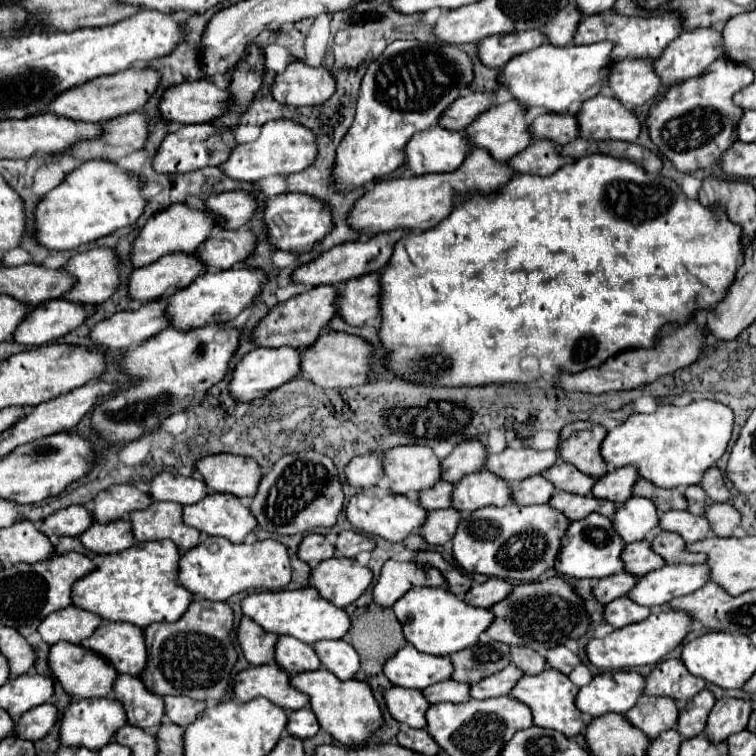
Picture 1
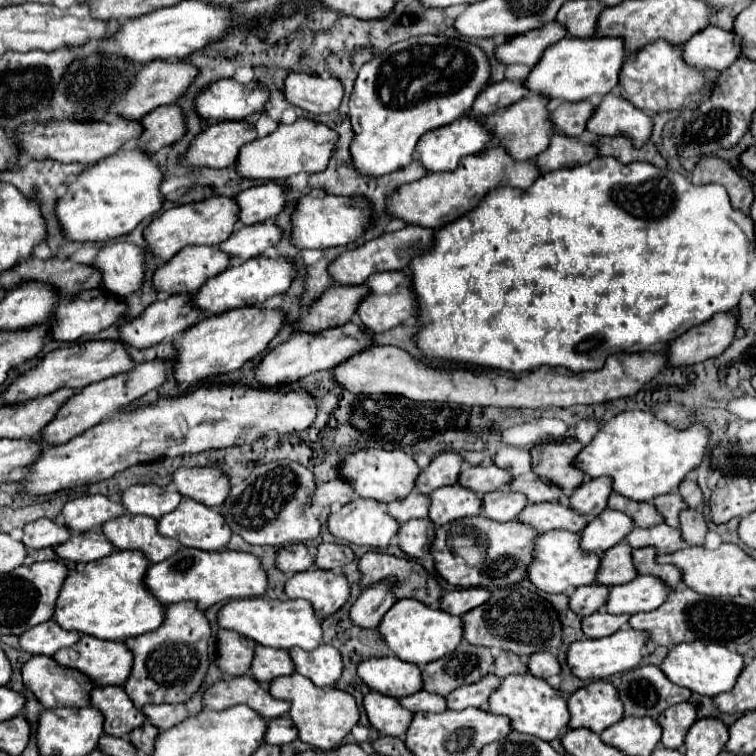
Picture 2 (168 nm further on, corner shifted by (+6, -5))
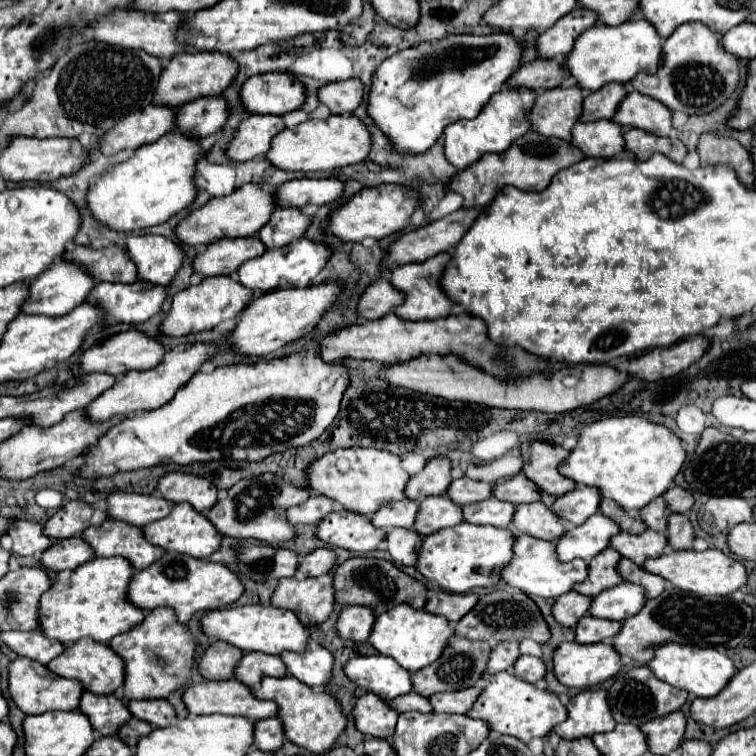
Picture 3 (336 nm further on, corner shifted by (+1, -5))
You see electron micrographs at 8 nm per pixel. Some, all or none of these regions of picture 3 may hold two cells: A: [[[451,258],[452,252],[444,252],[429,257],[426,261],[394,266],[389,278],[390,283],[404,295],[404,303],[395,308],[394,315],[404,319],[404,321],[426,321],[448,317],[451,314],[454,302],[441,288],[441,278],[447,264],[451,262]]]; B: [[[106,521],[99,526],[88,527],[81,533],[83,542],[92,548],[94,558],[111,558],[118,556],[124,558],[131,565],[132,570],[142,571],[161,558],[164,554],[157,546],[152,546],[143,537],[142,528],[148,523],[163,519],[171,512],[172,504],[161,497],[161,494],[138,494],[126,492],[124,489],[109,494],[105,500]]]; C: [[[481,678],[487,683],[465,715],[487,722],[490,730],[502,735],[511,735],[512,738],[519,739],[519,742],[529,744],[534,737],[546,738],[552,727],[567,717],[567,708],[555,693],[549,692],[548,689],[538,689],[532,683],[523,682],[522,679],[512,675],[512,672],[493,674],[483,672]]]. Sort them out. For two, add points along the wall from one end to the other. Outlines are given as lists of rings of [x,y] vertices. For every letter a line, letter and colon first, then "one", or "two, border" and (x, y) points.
A: one
B: two, border (108, 518), (125, 522), (141, 528)
C: one

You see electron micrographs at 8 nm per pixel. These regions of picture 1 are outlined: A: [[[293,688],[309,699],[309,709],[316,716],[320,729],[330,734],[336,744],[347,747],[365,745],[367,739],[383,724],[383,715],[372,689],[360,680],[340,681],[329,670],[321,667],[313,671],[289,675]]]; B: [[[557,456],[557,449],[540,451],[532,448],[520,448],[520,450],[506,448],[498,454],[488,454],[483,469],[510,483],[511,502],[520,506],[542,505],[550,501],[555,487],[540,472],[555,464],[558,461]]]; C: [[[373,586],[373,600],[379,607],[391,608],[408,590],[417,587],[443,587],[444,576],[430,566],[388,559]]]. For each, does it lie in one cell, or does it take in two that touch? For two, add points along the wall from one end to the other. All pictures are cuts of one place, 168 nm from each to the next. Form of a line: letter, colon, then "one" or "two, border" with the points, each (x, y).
A: one
B: two, border (539, 474), (535, 473), (510, 483)
C: one

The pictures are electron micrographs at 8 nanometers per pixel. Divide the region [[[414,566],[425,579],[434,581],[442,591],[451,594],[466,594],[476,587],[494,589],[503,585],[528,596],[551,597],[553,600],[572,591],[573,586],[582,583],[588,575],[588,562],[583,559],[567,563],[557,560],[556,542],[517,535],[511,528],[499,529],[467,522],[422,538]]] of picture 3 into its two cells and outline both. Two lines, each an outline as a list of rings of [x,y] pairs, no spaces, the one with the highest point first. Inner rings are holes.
[[[462,522],[422,538],[414,566],[425,579],[434,581],[447,593],[466,594],[476,587],[494,589],[501,585],[500,572],[513,558],[515,536],[511,528]]]
[[[518,534],[513,544],[513,558],[500,572],[501,585],[523,591],[528,596],[556,599],[572,591],[573,586],[587,579],[588,562],[574,559],[561,563],[556,558],[556,542],[543,541],[531,535]]]

